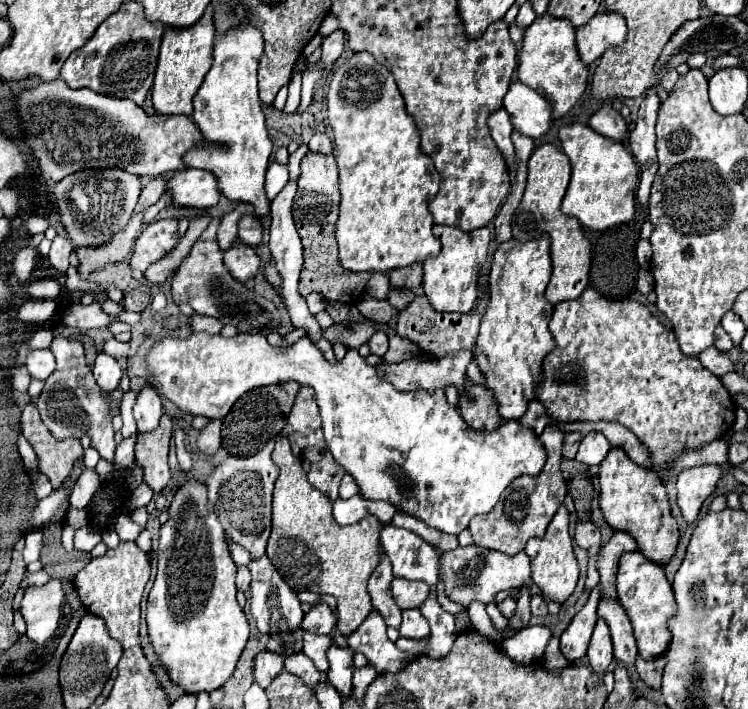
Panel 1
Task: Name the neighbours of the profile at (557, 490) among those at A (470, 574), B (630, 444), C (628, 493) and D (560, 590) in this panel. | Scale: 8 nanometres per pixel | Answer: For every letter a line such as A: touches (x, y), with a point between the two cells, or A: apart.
A: touches (497, 550)
B: touches (559, 427)
C: apart
D: touches (545, 529)

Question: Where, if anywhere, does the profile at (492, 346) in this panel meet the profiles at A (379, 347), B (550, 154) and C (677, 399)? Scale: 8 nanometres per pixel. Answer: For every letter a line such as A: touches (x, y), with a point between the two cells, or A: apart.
A: apart
B: touches (550, 257)
C: touches (547, 353)

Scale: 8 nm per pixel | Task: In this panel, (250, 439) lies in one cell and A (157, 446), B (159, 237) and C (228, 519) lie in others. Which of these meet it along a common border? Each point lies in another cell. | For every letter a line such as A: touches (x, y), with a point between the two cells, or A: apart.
A: apart
B: apart
C: touches (252, 454)

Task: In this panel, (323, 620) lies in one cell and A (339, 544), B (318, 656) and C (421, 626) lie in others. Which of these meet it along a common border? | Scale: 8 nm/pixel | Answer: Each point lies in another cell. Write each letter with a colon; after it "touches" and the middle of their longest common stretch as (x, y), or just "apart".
A: touches (336, 619)
B: touches (316, 632)
C: apart

